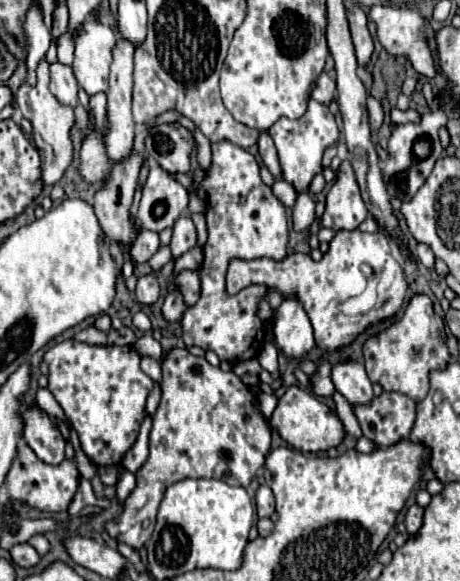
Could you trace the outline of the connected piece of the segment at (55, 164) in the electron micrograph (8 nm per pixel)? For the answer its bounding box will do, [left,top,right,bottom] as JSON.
[16,60,74,186]

